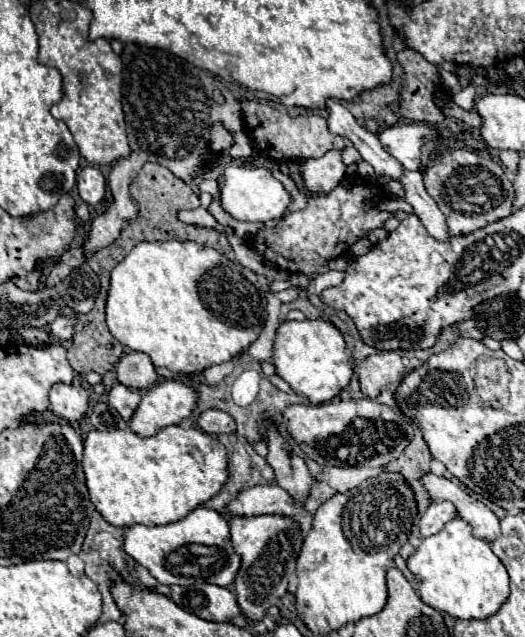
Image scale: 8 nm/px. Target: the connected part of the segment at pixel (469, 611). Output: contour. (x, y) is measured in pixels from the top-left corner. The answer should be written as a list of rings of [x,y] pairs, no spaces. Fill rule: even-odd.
[[[460,518],[448,522],[432,538],[424,538],[406,562],[418,584],[420,600],[458,620],[484,620],[508,598],[508,572],[504,564],[486,540],[472,536],[472,528]]]

